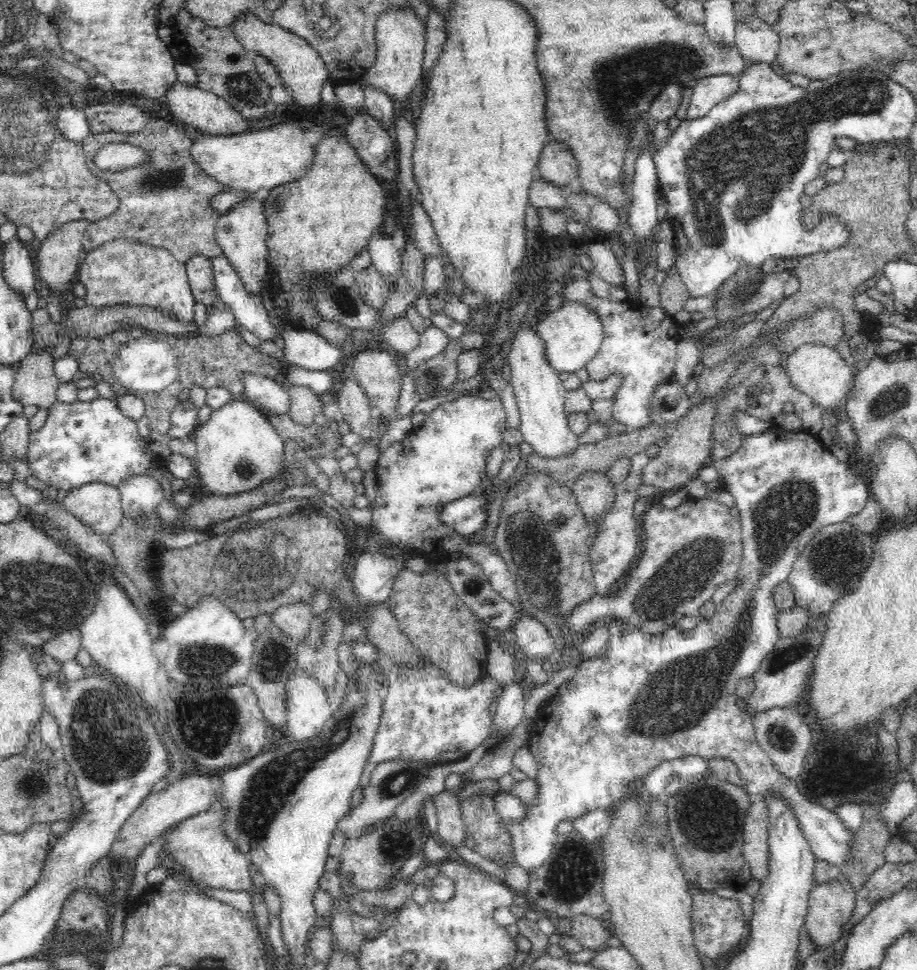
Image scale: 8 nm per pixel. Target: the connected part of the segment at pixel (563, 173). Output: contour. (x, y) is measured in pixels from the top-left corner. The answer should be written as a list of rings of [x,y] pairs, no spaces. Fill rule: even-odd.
[[[551,140],[541,151],[538,161],[538,178],[556,186],[575,183],[578,161],[567,144]]]

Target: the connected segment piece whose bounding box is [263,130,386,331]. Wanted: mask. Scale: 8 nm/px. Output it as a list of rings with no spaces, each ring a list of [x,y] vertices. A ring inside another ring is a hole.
[[[336,130],[324,133],[324,140],[314,148],[314,156],[308,171],[298,178],[285,182],[270,189],[269,196],[263,200],[263,213],[266,219],[267,232],[267,273],[264,278],[264,288],[268,288],[270,280],[277,280],[278,291],[284,299],[287,308],[286,320],[288,328],[314,331],[314,326],[322,320],[320,313],[307,304],[306,287],[300,287],[302,275],[323,275],[331,273],[340,267],[349,266],[352,259],[368,246],[373,234],[378,233],[382,226],[386,199],[382,184],[368,172],[367,165],[360,159],[359,152],[351,142],[346,142],[342,134]]]

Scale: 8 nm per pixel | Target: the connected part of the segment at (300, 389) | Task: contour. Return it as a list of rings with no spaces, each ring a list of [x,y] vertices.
[[[291,385],[288,389],[291,396],[290,417],[302,425],[312,425],[316,414],[322,413],[320,396],[305,386]]]

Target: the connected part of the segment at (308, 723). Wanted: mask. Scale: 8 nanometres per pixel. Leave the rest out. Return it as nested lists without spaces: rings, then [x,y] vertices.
[[[297,666],[286,684],[286,704],[286,738],[296,741],[320,734],[335,708],[325,687]]]

